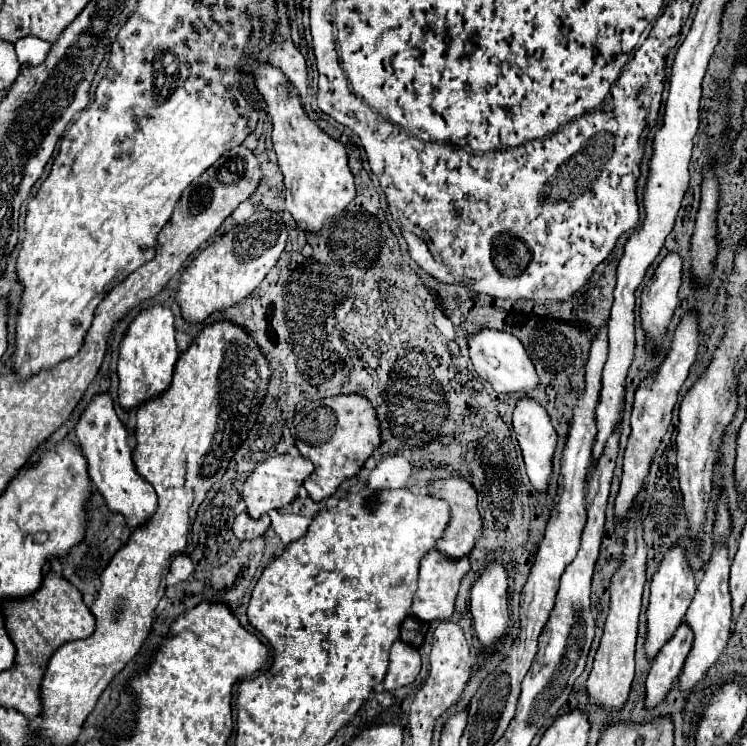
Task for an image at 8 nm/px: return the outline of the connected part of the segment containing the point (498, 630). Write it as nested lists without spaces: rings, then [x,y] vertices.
[[[489,562],[475,584],[471,586],[469,610],[473,616],[473,626],[477,638],[483,646],[499,642],[505,638],[509,628],[507,610],[507,572],[501,562]]]

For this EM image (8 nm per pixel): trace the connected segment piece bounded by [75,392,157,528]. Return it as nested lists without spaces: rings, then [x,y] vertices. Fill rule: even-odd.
[[[109,392],[95,394],[87,408],[81,412],[75,426],[77,442],[89,462],[89,476],[97,490],[103,494],[107,506],[127,518],[129,528],[141,526],[153,512],[157,504],[157,494],[149,482],[145,482],[133,466],[131,448],[127,444],[127,432],[113,408],[113,398]]]

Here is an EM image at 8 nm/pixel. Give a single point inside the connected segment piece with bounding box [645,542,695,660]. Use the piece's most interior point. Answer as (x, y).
(672, 587)

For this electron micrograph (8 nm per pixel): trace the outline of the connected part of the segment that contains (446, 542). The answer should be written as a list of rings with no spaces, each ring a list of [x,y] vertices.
[[[445,478],[445,480],[431,482],[429,484],[429,494],[435,496],[435,498],[445,500],[449,504],[449,512],[451,512],[451,522],[447,524],[447,530],[439,538],[435,548],[447,558],[467,556],[473,550],[477,538],[481,536],[481,514],[477,510],[477,492],[475,492],[475,488],[463,478]]]

